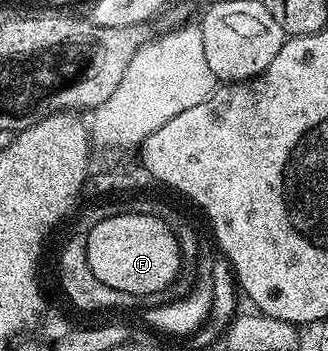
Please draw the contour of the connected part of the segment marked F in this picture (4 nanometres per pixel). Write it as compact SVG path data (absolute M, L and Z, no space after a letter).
M154 216L109 217L86 231L86 261L102 285L132 295L158 293L177 282L182 271L182 248L177 232Z

